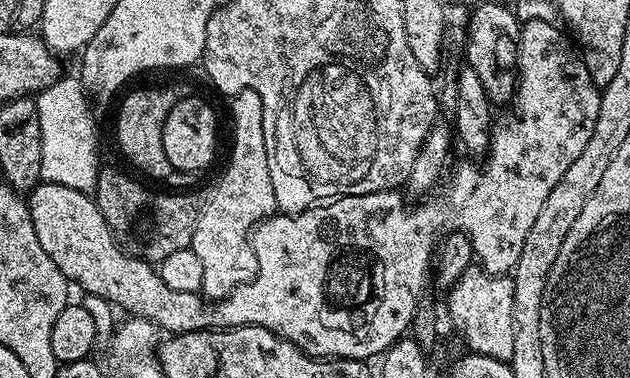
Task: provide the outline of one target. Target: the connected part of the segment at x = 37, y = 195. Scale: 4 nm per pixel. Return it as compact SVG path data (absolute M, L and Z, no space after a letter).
M529 20L521 24L521 33L517 36L517 91L511 104L513 112L507 113L506 116L499 117L498 115L496 117L495 123L492 125L488 153L483 160L485 165L482 168L477 165L479 164L477 162L471 162L475 164L461 164L457 169L454 167L444 177L443 183L436 191L426 195L420 202L413 202L417 204L408 204L400 196L402 193L397 190L392 192L372 192L371 194L359 194L358 196L338 196L335 200L322 202L307 209L305 212L274 214L268 220L262 220L251 233L251 243L254 249L259 250L259 263L255 278L251 282L231 290L231 294L227 294L222 300L212 301L202 295L201 292L187 293L186 291L169 290L163 282L160 271L150 261L140 260L137 256L130 256L118 244L99 210L96 199L90 193L71 190L71 186L42 182L32 192L28 193L29 217L35 226L35 235L38 236L43 250L47 250L47 255L51 257L51 262L55 262L55 266L59 266L59 270L65 275L66 280L72 282L76 287L78 284L83 290L82 293L90 296L102 296L104 300L109 301L120 311L122 308L125 314L130 317L151 322L162 333L204 332L206 330L238 328L239 326L250 324L251 326L263 326L275 333L276 336L282 336L287 342L291 342L297 348L303 349L308 356L336 358L338 361L360 360L362 362L368 361L370 359L368 356L380 357L396 340L402 339L410 331L413 318L422 303L421 291L425 288L425 280L427 284L435 249L446 231L465 232L469 236L474 257L476 257L480 267L484 268L487 274L509 276L514 266L519 262L519 254L523 254L523 242L527 242L527 234L531 231L531 225L535 223L535 218L539 218L539 210L543 210L543 202L547 202L547 194L551 194L551 190L555 190L555 182L559 182L559 178L563 178L563 174L567 174L571 162L575 162L575 158L579 158L579 154L583 154L583 150L591 138L591 130L595 130L595 118L599 118L599 102L601 101L602 89L597 88L595 82L591 82L591 74L587 74L587 66L582 62L578 49L571 43L570 37L564 31L562 32L549 20Z

